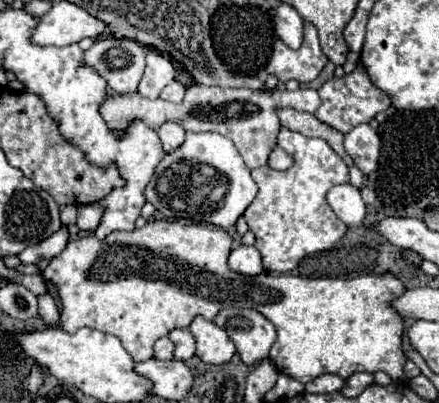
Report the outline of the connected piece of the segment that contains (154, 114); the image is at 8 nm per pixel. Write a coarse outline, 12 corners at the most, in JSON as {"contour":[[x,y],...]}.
{"contour":[[188,87],[182,103],[140,93],[100,105],[122,137],[134,119],[214,131],[254,169],[268,161],[278,107],[314,113],[316,89]]}

